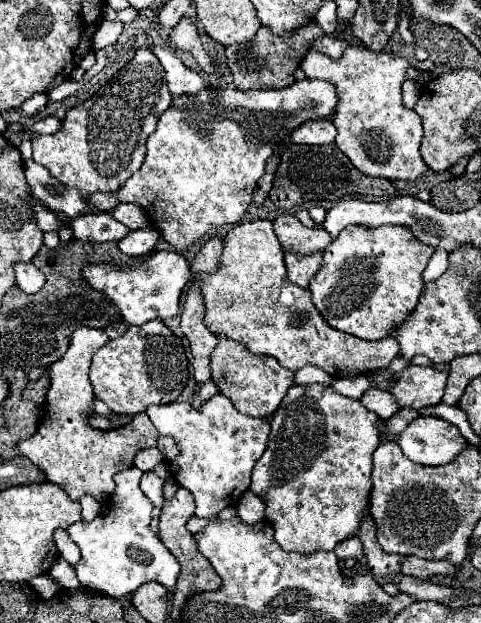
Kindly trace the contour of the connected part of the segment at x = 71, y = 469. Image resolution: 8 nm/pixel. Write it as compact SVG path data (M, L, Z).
M78 327L72 333L66 355L50 365L50 391L44 403L48 413L38 423L38 431L30 439L16 445L18 453L38 465L46 473L46 479L60 485L72 501L78 501L82 495L92 495L98 501L108 500L108 495L114 491L112 477L124 469L130 469L140 449L156 447L158 443L158 431L146 413L136 415L132 425L124 425L124 429L98 431L86 425L86 417L92 415L94 401L88 369L92 355L106 341L108 335L102 329Z

